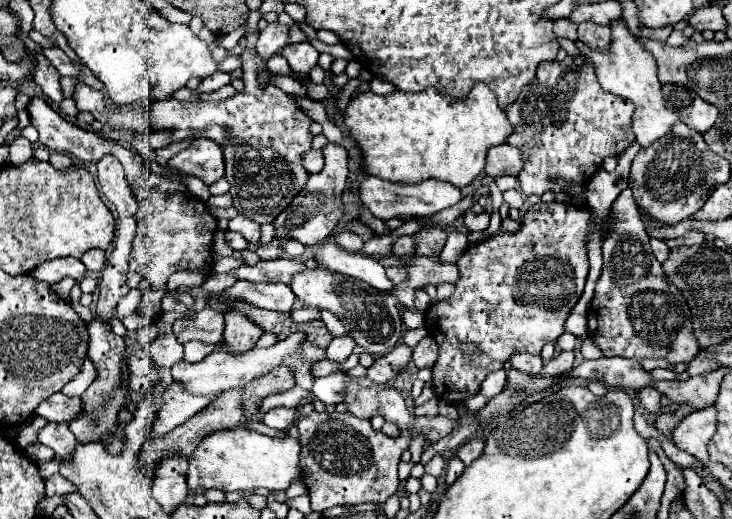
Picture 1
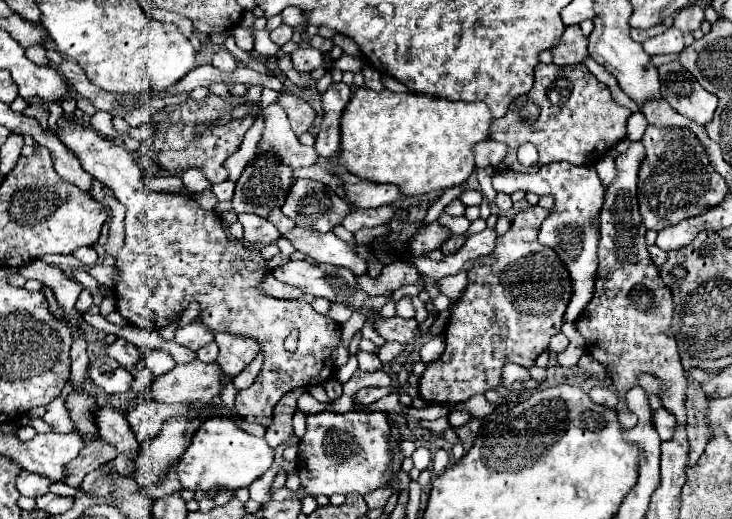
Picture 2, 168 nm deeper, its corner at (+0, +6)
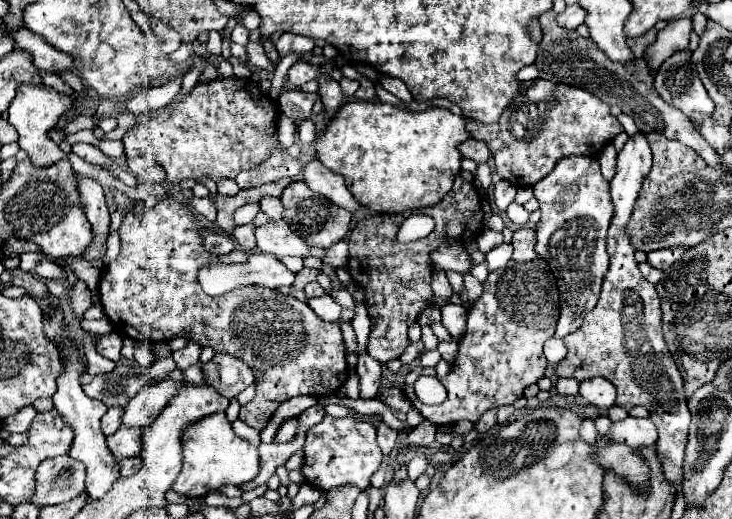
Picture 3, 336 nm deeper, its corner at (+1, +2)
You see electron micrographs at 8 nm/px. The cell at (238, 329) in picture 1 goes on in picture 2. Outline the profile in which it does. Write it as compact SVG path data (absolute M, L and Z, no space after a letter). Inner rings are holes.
M216 334L216 344L220 348L216 364L230 378L238 376L256 358L260 350L260 346L254 340L238 338L232 334Z

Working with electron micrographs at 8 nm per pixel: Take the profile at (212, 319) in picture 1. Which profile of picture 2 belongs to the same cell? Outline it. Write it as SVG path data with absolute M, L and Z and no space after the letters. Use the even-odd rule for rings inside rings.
M194 320L192 324L188 324L184 328L178 328L174 340L176 340L176 344L180 344L180 346L190 348L190 350L196 352L198 348L206 346L208 342L212 342L214 334L210 330L206 330L206 326L202 326L202 322Z

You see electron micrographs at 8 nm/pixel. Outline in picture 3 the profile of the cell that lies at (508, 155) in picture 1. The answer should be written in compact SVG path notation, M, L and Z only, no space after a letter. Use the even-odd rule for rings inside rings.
M473 138L465 140L463 144L459 144L459 152L461 152L465 158L475 160L477 164L487 162L487 160L491 158L491 152L489 152L489 148L485 146L485 142L479 142L479 140L473 140Z

